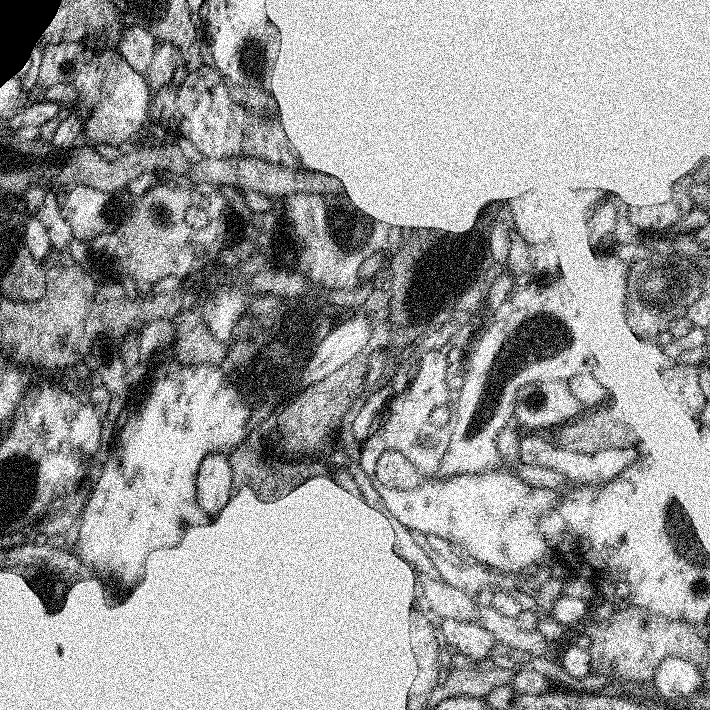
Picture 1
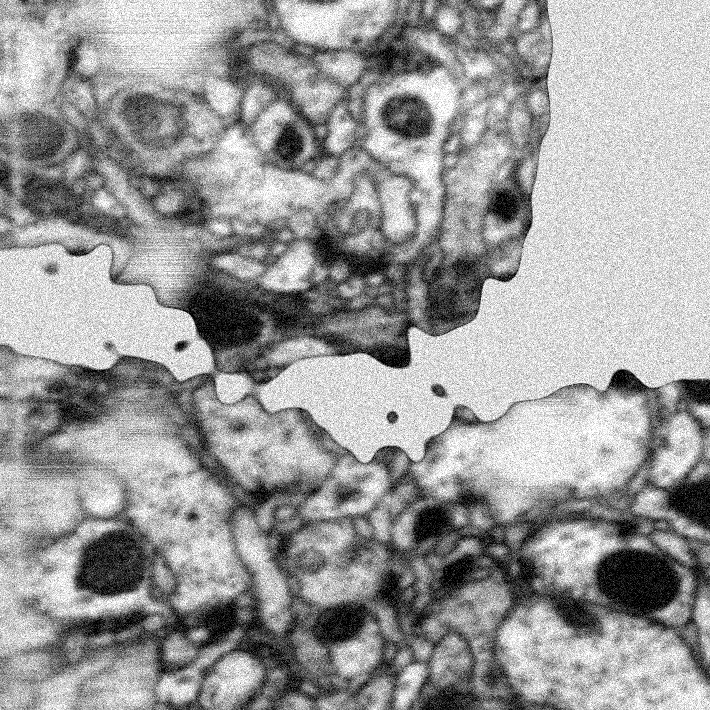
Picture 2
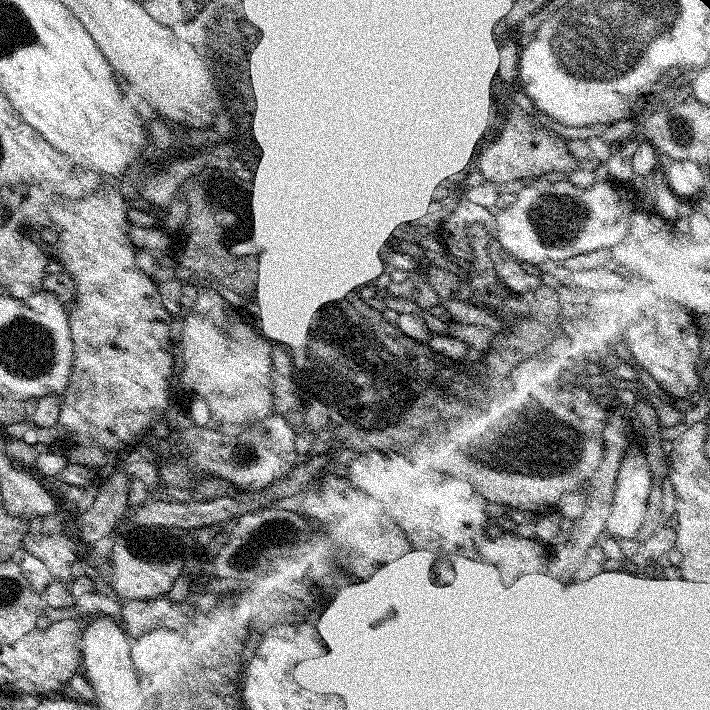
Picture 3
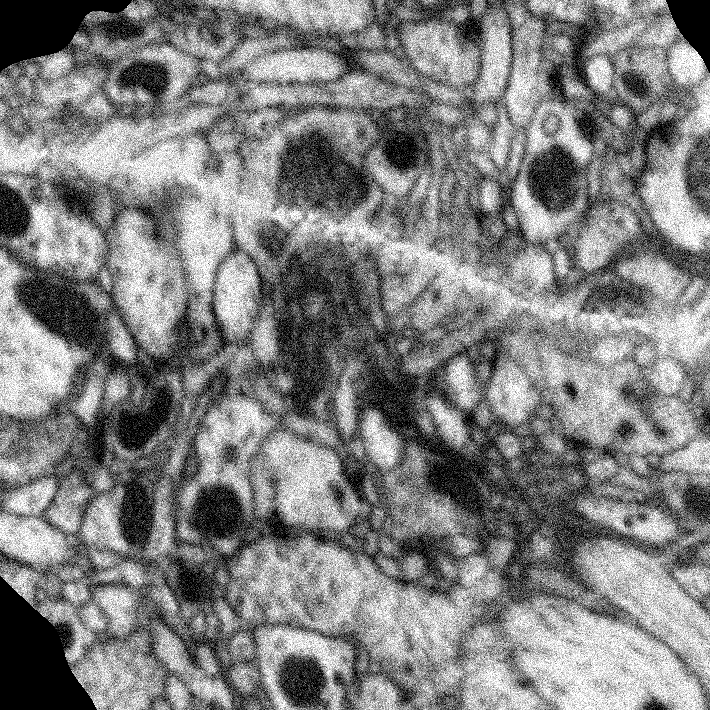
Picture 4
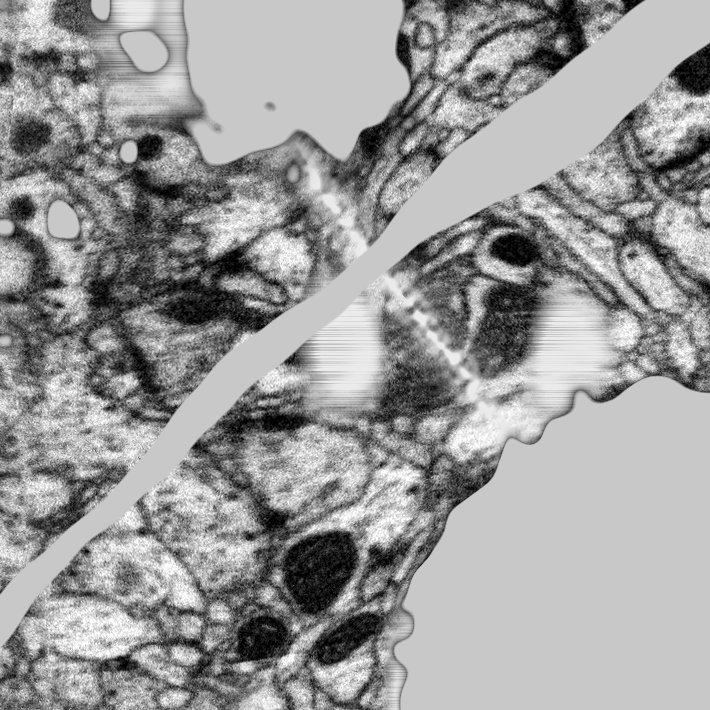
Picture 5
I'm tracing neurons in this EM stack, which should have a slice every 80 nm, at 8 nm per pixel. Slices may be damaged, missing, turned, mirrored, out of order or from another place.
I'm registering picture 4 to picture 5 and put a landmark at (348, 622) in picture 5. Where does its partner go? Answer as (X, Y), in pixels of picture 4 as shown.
(148, 507)

